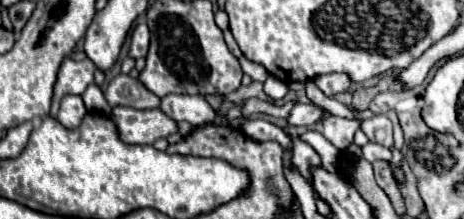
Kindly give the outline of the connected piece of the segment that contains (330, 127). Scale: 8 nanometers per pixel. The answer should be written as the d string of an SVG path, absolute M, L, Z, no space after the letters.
M329 116L321 124L321 134L339 150L347 148L353 142L353 134L359 128L359 120L347 120L347 118L335 118Z

